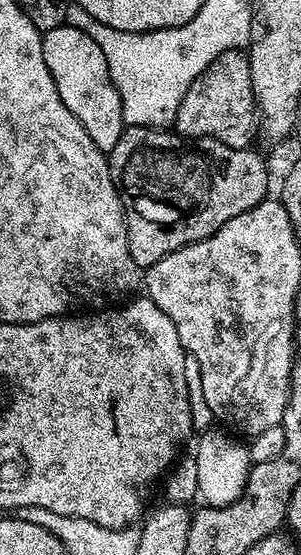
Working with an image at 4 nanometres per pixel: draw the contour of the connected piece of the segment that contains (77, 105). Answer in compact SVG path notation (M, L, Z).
M65 24L43 31L42 56L46 59L46 68L50 68L50 76L54 76L54 88L58 88L62 104L66 104L70 112L74 112L78 124L86 128L86 136L94 140L99 150L112 150L114 144L118 144L118 136L122 136L125 124L122 100L110 80L102 48L98 48L98 44L94 44L94 40L86 36L86 32Z

